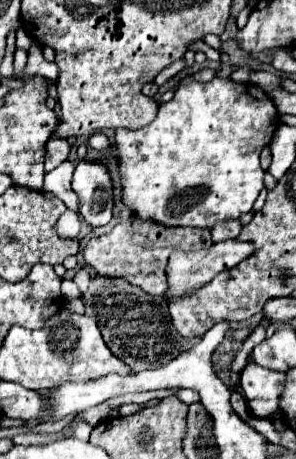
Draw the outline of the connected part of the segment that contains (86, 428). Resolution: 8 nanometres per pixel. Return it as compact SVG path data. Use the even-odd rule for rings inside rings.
M75 417L75 419L71 421L71 435L67 435L67 437L75 437L75 439L81 439L81 441L89 441L91 429L93 429L93 427L91 427L87 421Z

